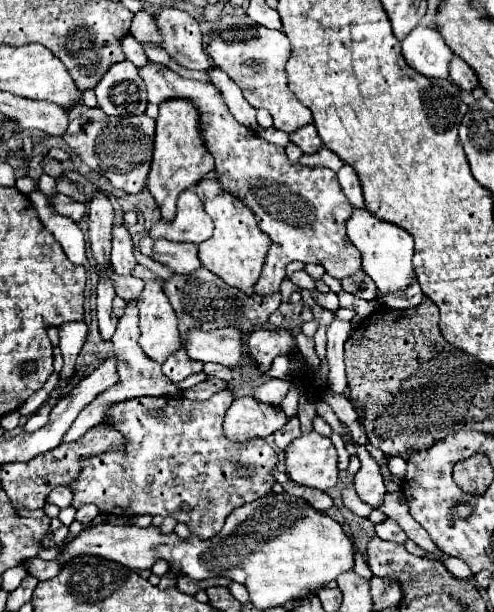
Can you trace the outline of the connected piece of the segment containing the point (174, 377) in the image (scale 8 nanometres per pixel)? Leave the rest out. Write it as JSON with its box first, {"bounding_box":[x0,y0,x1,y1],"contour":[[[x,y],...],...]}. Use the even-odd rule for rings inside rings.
{"bounding_box":[162,350,202,382],"contour":[[[176,350],[164,364],[162,364],[162,372],[168,380],[172,382],[182,382],[184,378],[188,378],[190,374],[198,374],[202,372],[202,362],[188,362],[188,358],[184,358],[184,350]]]}

